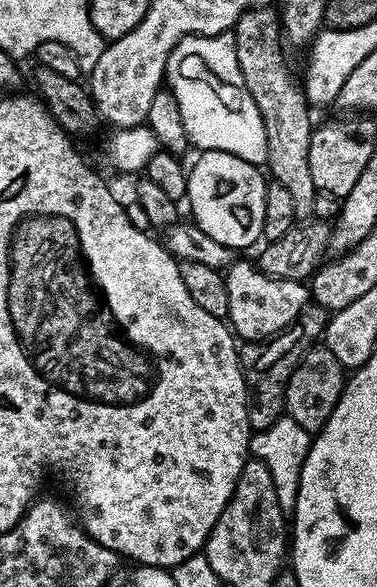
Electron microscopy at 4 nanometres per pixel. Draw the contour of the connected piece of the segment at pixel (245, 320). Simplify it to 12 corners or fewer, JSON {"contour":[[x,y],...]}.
{"contour":[[233,260],[224,273],[227,324],[263,343],[300,320],[303,281]]}

